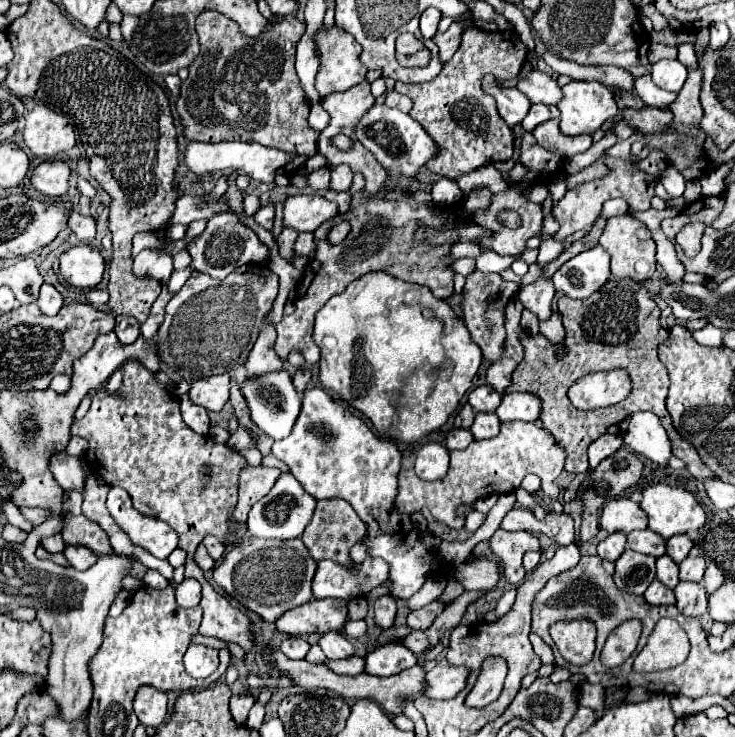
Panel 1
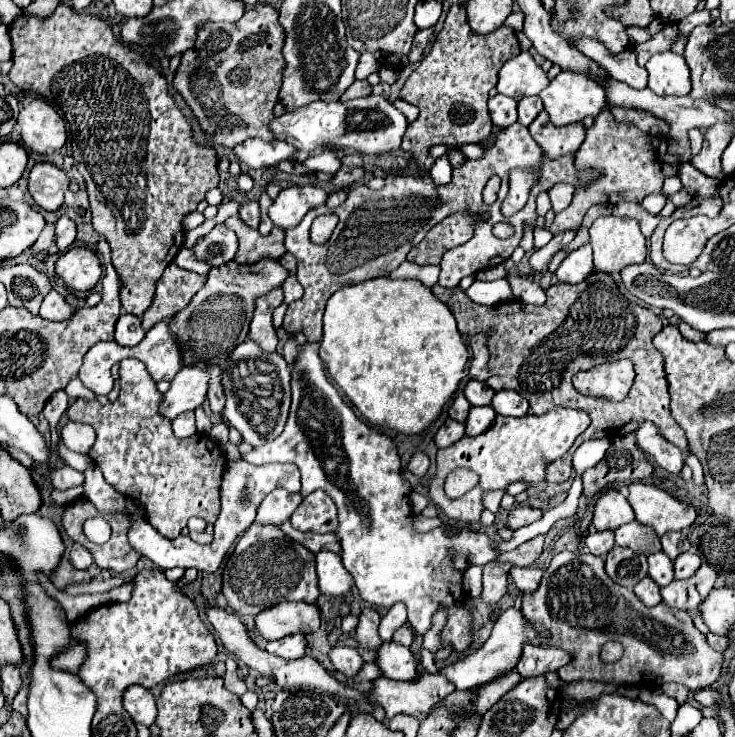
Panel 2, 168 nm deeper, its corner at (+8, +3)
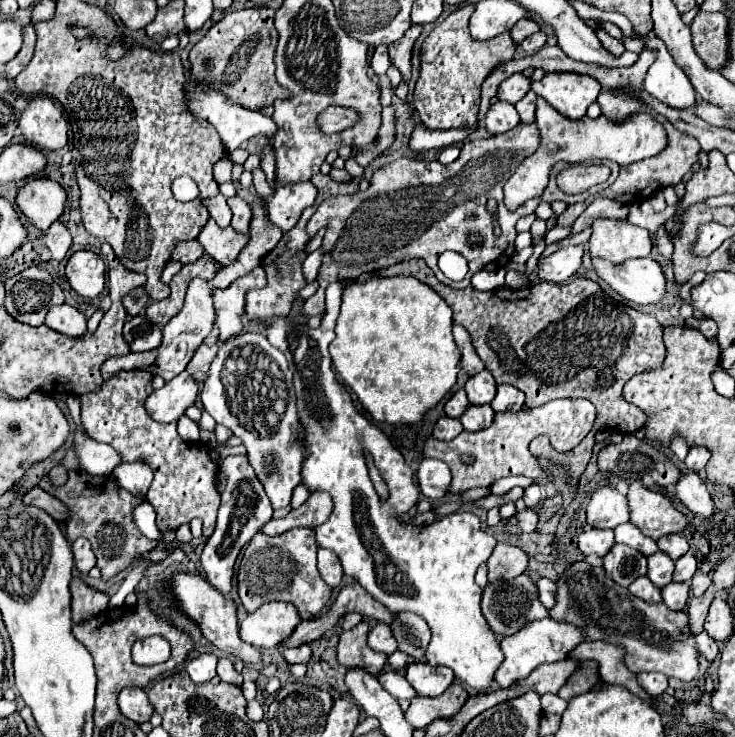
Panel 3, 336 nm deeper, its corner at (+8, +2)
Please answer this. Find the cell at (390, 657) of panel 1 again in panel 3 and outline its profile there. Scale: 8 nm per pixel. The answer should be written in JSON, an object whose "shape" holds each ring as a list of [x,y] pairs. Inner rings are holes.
{"shape":[[[428,663],[406,665],[406,681],[418,695],[436,697],[454,681],[454,673],[448,667],[432,667]]]}

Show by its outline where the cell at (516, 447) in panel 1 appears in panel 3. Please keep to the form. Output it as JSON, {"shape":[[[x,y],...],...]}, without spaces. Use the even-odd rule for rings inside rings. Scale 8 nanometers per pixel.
{"shape":[[[554,399],[542,407],[530,409],[524,407],[520,413],[496,413],[494,421],[488,429],[476,433],[460,433],[454,441],[436,441],[428,439],[424,445],[424,457],[434,457],[446,461],[452,471],[450,493],[462,495],[472,487],[492,487],[498,479],[508,475],[524,475],[534,481],[542,481],[551,477],[551,474],[540,467],[538,459],[534,459],[528,451],[528,445],[534,437],[546,435],[554,449],[574,449],[594,427],[596,409],[586,399]],[[462,457],[474,457],[472,463],[464,463]]]}

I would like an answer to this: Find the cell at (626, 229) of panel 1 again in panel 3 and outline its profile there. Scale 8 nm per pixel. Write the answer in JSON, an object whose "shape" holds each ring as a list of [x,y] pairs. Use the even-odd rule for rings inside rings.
{"shape":[[[596,219],[592,223],[588,251],[592,257],[618,265],[634,257],[648,257],[652,239],[648,229],[632,225],[626,219]]]}

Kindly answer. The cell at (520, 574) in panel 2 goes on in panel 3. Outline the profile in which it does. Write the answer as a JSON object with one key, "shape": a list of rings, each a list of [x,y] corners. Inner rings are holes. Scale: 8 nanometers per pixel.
{"shape":[[[540,577],[540,579],[536,581],[536,587],[538,587],[538,599],[540,599],[540,603],[542,603],[546,609],[548,609],[548,607],[552,607],[552,605],[554,605],[556,585],[554,585],[550,579]]]}

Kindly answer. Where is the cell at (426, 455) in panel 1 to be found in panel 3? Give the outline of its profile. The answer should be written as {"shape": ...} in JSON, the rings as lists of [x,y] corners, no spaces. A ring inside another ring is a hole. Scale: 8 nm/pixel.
{"shape":[[[422,459],[416,477],[420,483],[420,491],[428,499],[438,499],[446,495],[450,479],[452,479],[448,465],[438,459]]]}

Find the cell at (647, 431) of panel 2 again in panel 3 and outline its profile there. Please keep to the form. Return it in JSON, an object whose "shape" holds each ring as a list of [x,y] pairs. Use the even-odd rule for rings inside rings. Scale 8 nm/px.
{"shape":[[[684,473],[676,483],[676,497],[698,517],[710,519],[714,503],[706,489],[706,483],[696,473]]]}

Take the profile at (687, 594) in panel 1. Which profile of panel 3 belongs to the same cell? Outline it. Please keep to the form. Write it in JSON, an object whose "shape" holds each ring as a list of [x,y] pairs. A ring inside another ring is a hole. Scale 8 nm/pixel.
{"shape":[[[668,583],[666,587],[662,587],[662,599],[670,609],[684,609],[688,603],[688,583]]]}

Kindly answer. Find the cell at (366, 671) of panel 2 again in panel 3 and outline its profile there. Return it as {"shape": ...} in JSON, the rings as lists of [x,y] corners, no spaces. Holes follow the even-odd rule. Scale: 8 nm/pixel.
{"shape":[[[382,671],[378,675],[380,685],[394,697],[394,699],[412,699],[416,695],[416,691],[408,685],[408,681],[404,681],[404,675],[400,675],[398,671]]]}

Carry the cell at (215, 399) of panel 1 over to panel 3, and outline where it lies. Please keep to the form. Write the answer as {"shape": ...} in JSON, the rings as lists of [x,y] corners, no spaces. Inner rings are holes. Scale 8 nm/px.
{"shape":[[[180,373],[176,379],[168,381],[162,389],[154,391],[148,401],[146,409],[158,423],[174,423],[184,415],[184,411],[196,403],[198,397],[198,383],[190,373]]]}

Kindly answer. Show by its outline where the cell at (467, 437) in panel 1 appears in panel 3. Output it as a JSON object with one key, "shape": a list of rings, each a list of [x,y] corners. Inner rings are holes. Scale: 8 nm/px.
{"shape":[[[440,417],[434,425],[432,437],[438,441],[452,441],[454,437],[458,437],[462,433],[462,423],[458,419],[450,419],[450,417]]]}

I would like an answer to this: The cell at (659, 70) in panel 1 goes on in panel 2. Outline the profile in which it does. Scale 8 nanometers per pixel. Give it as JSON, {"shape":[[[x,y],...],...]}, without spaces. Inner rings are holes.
{"shape":[[[662,52],[654,54],[648,64],[648,88],[658,96],[686,96],[690,94],[692,80],[690,68],[680,54]]]}

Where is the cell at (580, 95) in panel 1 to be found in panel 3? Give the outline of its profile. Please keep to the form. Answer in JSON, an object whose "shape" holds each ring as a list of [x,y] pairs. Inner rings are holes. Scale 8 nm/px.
{"shape":[[[546,73],[540,81],[532,83],[532,91],[542,97],[544,101],[548,101],[558,113],[562,113],[564,117],[570,119],[580,119],[586,115],[586,109],[598,99],[600,95],[600,83],[588,75],[580,75],[580,73]]]}

